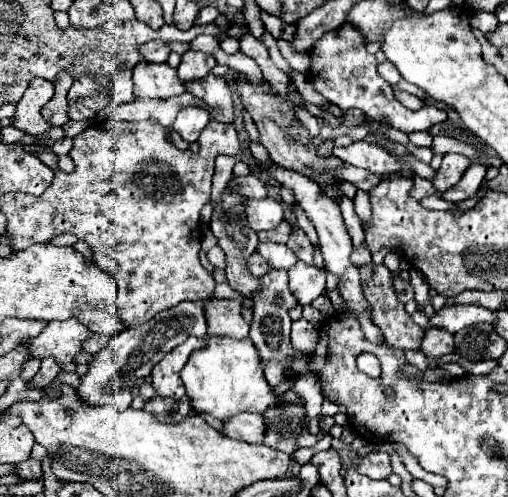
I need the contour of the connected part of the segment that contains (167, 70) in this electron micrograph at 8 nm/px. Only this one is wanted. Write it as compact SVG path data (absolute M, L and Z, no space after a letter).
M137 63L133 71L133 85L137 97L169 99L185 91L185 85L177 77L177 71L167 63Z

